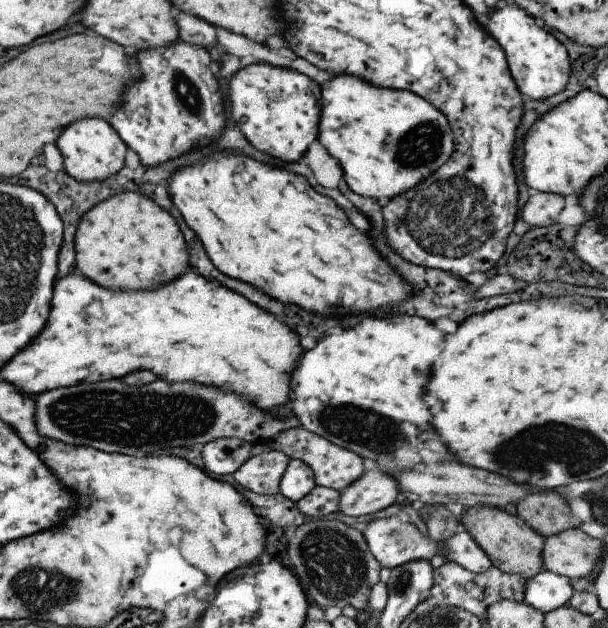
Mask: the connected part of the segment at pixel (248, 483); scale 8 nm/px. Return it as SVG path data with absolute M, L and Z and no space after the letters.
M268 451L247 458L235 472L233 480L259 495L277 494L279 480L285 472L289 458L279 451Z

